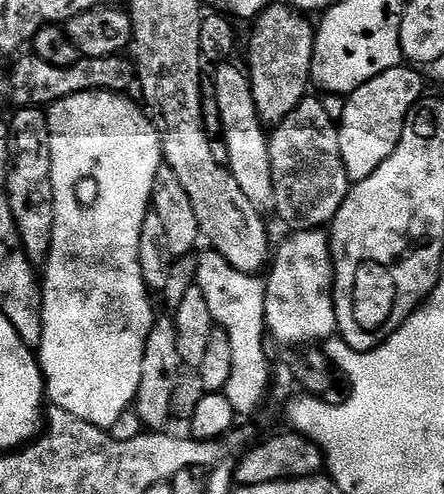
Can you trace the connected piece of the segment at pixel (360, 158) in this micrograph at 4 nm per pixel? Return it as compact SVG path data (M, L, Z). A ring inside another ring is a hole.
M402 65L395 69L387 69L387 73L379 73L379 77L371 77L367 85L359 85L344 100L345 108L339 115L339 146L343 164L346 165L351 184L361 183L399 145L399 137L403 137L403 125L416 103L421 102L425 91L425 79L418 68L413 65Z

